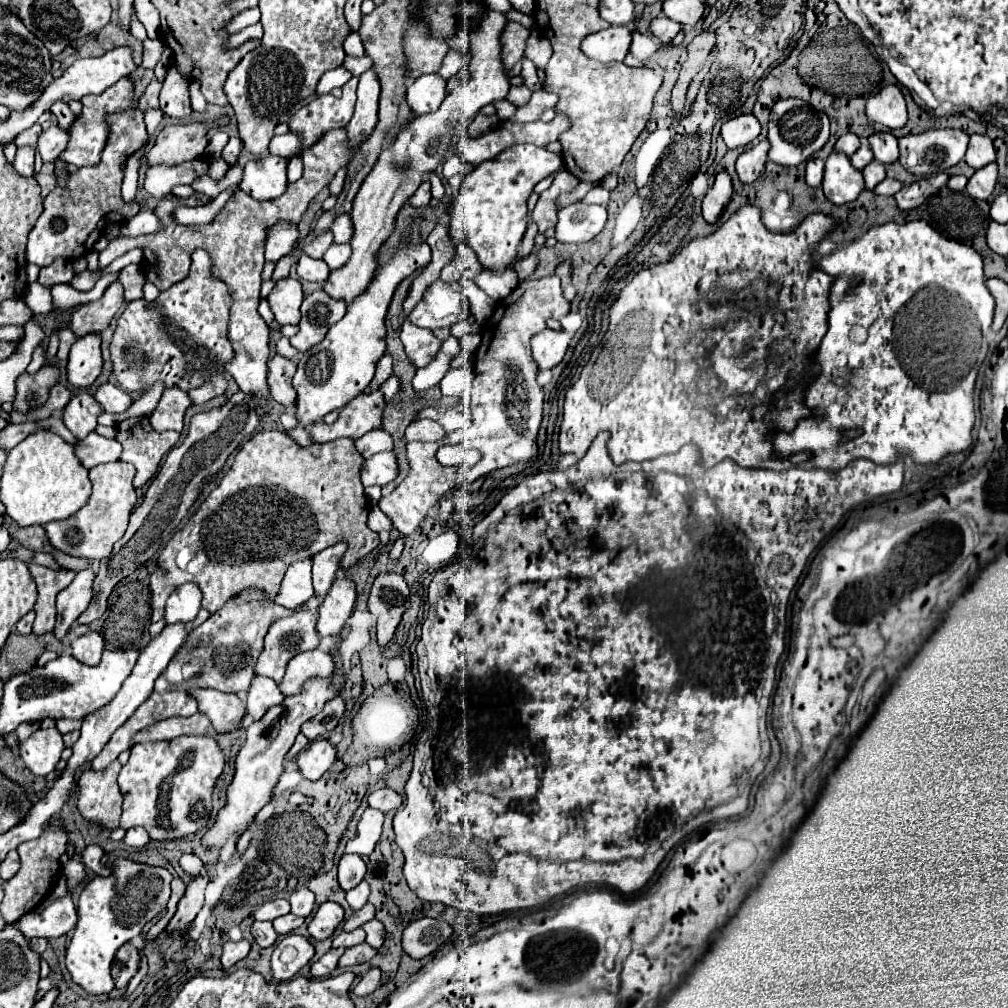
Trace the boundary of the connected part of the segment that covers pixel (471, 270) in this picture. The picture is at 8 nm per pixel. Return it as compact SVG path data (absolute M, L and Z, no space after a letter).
M458 243L456 245L456 253L452 257L452 261L442 269L440 279L446 283L456 283L462 277L472 279L476 273L482 271L482 265L478 265L478 257L476 253L466 245L466 243Z

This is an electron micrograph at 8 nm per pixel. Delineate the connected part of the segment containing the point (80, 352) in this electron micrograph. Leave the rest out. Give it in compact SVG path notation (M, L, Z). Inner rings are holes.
M90 333L80 337L72 349L68 359L68 383L74 387L90 387L102 371L102 355L100 355L100 335Z

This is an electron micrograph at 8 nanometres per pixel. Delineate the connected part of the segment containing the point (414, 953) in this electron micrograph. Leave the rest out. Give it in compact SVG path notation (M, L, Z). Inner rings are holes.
M422 917L402 931L402 951L412 959L422 959L434 953L450 935L452 927L446 921Z

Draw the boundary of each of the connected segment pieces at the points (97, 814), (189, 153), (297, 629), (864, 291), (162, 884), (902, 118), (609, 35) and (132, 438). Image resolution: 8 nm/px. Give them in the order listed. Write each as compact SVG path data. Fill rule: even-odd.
M114 761L102 771L86 769L78 779L78 811L80 815L102 827L116 829L122 813L122 793L118 793L116 777L120 763Z
M174 123L160 129L154 147L148 153L148 165L176 165L200 159L208 145L206 123Z
M302 609L300 613L292 613L286 619L278 619L266 639L264 651L260 653L254 673L282 681L286 663L298 655L300 651L308 651L310 647L320 645L320 635L316 631L316 613Z
M918 219L918 221L910 221L910 223L904 223L904 225L898 225L898 223L886 223L886 225L878 225L878 227L872 227L868 233L864 233L858 241L854 243L848 243L846 247L834 251L830 257L822 257L818 259L816 263L818 269L830 273L830 275L836 275L836 283L832 287L832 309L830 309L830 315L828 315L828 333L816 353L816 359L812 359L812 363L820 363L820 369L822 373L814 379L814 383L806 389L806 405L814 411L814 417L810 419L804 419L798 423L798 427L792 431L792 433L774 433L772 435L772 443L774 443L774 451L778 451L780 457L786 457L790 453L796 453L796 451L810 451L812 457L818 457L816 459L816 467L822 469L822 465L834 465L834 469L842 469L846 467L852 459L870 459L874 463L892 463L896 461L898 455L902 457L912 457L914 463L920 463L920 465L930 465L930 463L938 463L944 455L948 453L960 453L964 449L970 447L972 443L972 427L974 427L974 401L972 401L972 391L974 391L974 381L977 379L978 368L982 365L989 353L988 341L986 341L986 335L990 331L990 325L992 325L992 315L994 315L994 297L990 295L988 287L986 287L986 281L984 281L984 273L982 273L982 257L968 245L964 243L958 243L958 241L952 241L952 239L946 239L942 237L936 229L932 229L924 219ZM854 277L860 277L860 283L856 287L850 285L850 281ZM854 325L860 325L868 331L868 339L864 343L852 343L850 339L850 329ZM862 427L862 435L848 441L848 443L842 443L842 433L848 431L848 429L858 429Z
M116 859L110 877L92 879L78 901L78 923L66 949L66 969L76 985L90 995L104 995L114 989L110 965L120 945L138 937L142 927L166 909L172 875L168 869Z
M896 85L884 87L880 93L872 95L866 103L866 115L870 121L880 123L890 129L906 125L906 101Z
M610 25L608 29L590 33L582 41L582 53L594 61L624 61L632 41L626 25Z
M148 415L124 419L118 423L116 439L122 443L120 461L128 461L136 467L134 487L142 487L154 477L162 457L178 443L178 431L156 433L148 421Z

